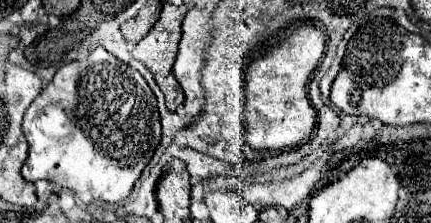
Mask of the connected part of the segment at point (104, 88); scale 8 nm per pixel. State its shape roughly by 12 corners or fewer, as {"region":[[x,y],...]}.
{"region":[[103,47],[25,111],[21,175],[117,205],[161,143],[157,97]]}

